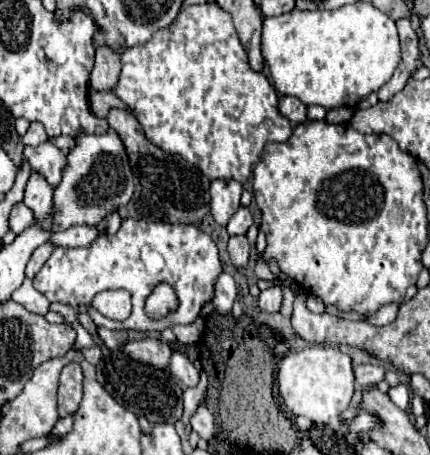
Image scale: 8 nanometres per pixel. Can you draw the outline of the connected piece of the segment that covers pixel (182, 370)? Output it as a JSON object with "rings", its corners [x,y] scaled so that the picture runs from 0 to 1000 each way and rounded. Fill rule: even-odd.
{"rings":[[[405,774],[400,778],[395,813],[433,853],[451,853],[460,844],[460,813],[423,774]]]}

